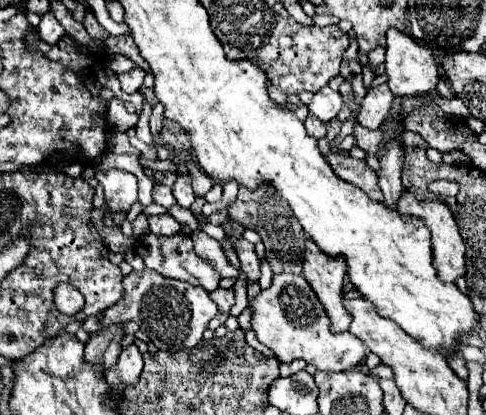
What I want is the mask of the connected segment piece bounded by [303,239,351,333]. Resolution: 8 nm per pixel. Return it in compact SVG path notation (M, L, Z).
M305 239L303 251L303 277L317 293L319 301L323 303L333 331L347 331L351 323L351 315L343 307L343 277L347 265L343 259L331 259L325 251L319 251L311 239Z

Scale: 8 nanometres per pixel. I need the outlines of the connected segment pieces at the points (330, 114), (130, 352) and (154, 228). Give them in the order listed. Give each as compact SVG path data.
M323 87L323 91L317 91L313 95L313 101L309 103L309 113L321 121L335 119L339 111L341 111L341 93L333 91L331 87Z
M129 345L127 349L121 351L119 361L113 369L109 369L109 373L105 373L105 381L111 387L119 387L119 385L133 385L139 381L139 375L143 371L143 359L141 353L135 345Z
M169 213L165 215L151 215L149 217L149 227L151 227L151 233L155 235L175 235L181 231L181 225L175 217L171 217Z

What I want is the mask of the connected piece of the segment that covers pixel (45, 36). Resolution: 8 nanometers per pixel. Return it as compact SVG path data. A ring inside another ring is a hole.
M51 11L41 15L41 23L39 23L37 31L39 31L39 37L41 37L43 41L51 43L51 45L57 43L57 41L65 35L65 29L59 25L59 21L55 19L55 15L53 15Z

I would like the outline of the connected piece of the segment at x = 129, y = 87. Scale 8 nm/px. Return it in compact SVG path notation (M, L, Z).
M135 67L135 69L127 71L127 73L117 75L117 79L119 79L119 83L121 83L121 89L123 89L125 93L135 93L137 89L141 89L143 77L145 77L145 71L139 69L139 67Z

